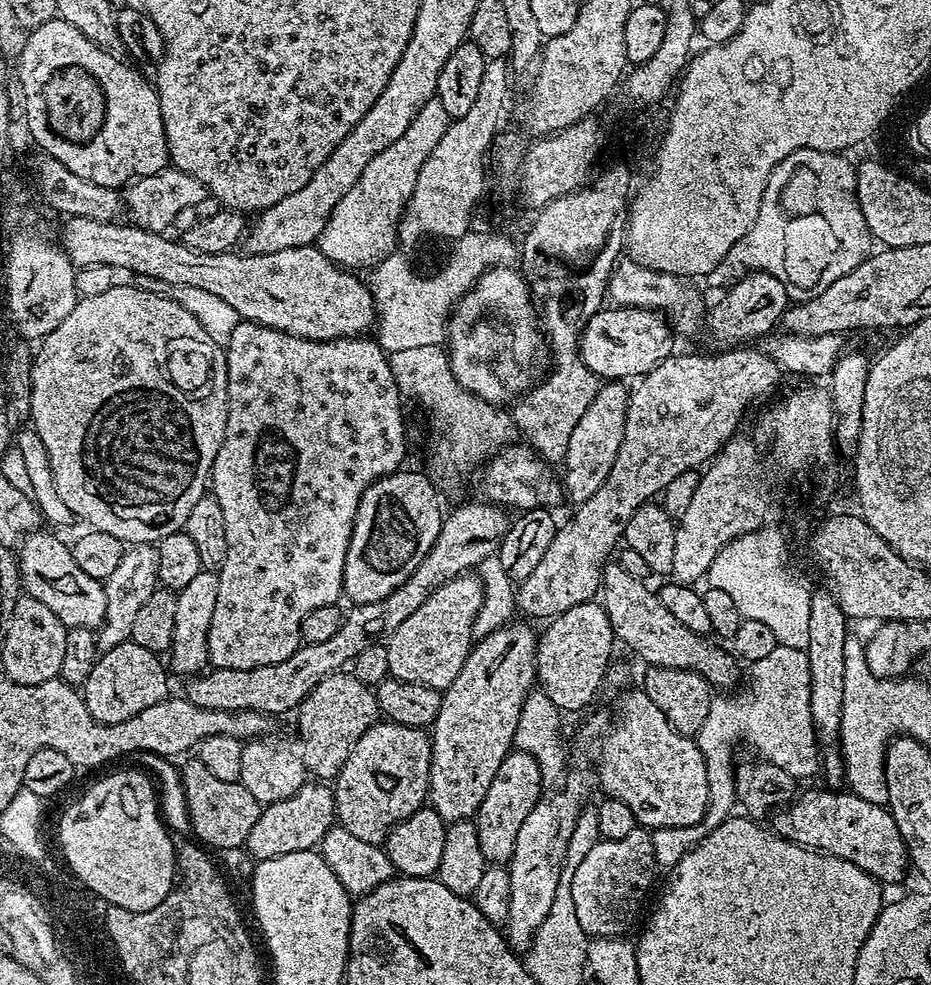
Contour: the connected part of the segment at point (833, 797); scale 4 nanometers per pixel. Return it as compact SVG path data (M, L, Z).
M824 790L828 792L804 792L801 791L799 795L795 797L787 806L779 809L771 817L770 824L774 829L776 835L785 837L789 840L796 841L797 844L802 844L806 848L810 848L813 850L819 850L821 853L837 856L838 858L842 858L845 864L853 864L854 866L858 866L862 870L866 870L866 874L870 874L876 881L878 881L881 885L887 886L887 884L896 884L900 879L904 876L904 871L909 871L910 861L908 859L908 847L904 845L904 839L902 838L902 834L898 830L898 822L894 822L894 818L892 817L892 813L888 811L887 807L884 804L875 804L874 802L866 802L866 798L858 798L851 790Z

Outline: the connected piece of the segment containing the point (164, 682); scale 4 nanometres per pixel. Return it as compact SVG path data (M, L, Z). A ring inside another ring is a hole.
M124 640L110 650L100 652L89 676L82 685L82 695L86 702L86 710L92 717L103 724L126 722L126 718L134 718L134 714L142 714L149 706L169 699L169 669L161 657L155 652L138 646L133 640Z

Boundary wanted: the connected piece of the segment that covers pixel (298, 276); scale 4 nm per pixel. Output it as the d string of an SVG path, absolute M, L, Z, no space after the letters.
M67 217L63 221L64 229L60 232L58 243L67 254L68 259L77 269L84 270L91 264L105 264L108 268L125 268L128 272L137 272L140 276L149 276L160 280L161 285L185 284L199 286L210 294L218 294L222 302L231 306L241 321L250 324L262 324L267 328L282 330L298 338L311 340L337 340L342 336L359 336L373 327L376 319L376 308L372 304L372 292L365 281L359 280L355 271L331 261L316 246L294 246L290 250L274 250L274 254L239 254L236 250L218 254L202 254L190 250L179 239L171 240L168 234L152 232L135 223L94 222L94 218Z

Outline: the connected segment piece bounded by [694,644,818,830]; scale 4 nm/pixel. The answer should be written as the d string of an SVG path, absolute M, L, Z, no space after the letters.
M777 644L766 658L751 661L748 672L748 688L741 690L737 696L727 700L727 695L716 694L712 697L712 705L706 714L706 722L695 734L697 747L705 762L705 782L708 784L708 808L702 821L705 829L717 828L729 815L728 807L733 807L736 799L734 790L734 759L732 760L732 744L745 740L752 748L757 748L759 755L770 761L774 766L782 766L786 774L803 778L817 775L818 772L818 741L816 731L812 728L810 714L810 670L808 669L808 654L803 648L791 648Z

